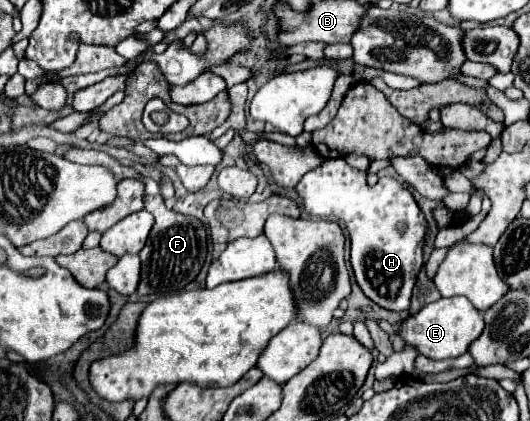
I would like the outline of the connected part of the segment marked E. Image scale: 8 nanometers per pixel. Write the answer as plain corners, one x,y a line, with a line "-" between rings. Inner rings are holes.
466,296
440,298
428,306
424,306
416,316
410,316
402,322
402,338
406,344
412,344
420,350
420,354
432,360
446,360
462,356
468,346
482,334
484,318
482,312
474,308
474,304

